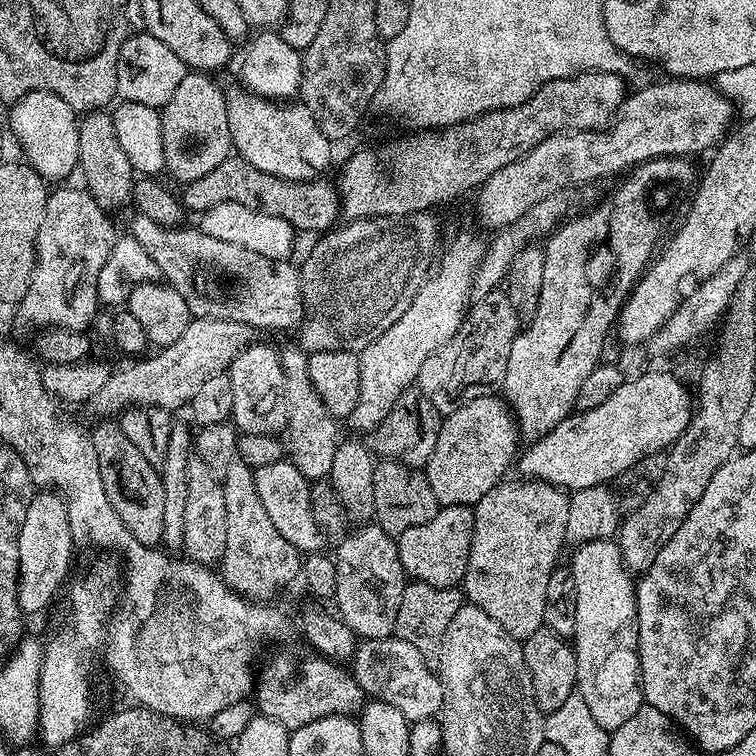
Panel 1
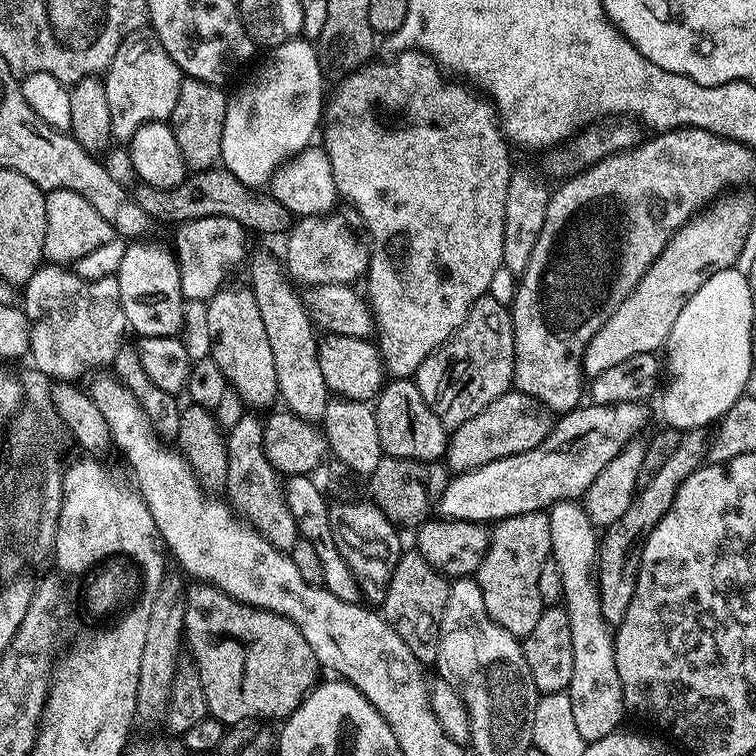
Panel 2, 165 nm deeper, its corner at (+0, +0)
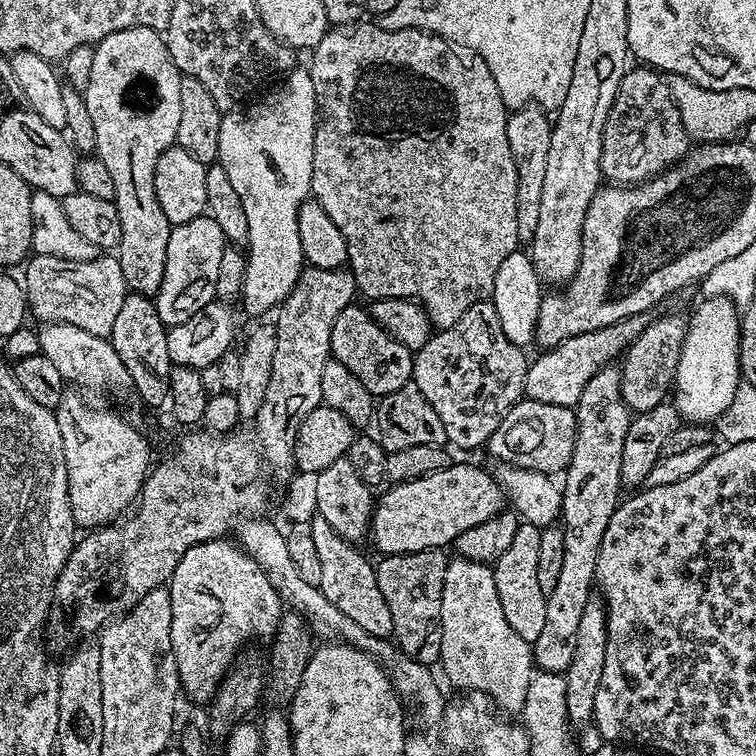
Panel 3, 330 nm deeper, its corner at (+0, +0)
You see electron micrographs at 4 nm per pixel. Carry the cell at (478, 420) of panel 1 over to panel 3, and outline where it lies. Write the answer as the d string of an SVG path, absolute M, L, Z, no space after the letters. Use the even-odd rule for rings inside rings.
M522 398L508 411L506 418L502 418L498 430L490 434L486 452L500 464L529 468L532 472L560 474L572 461L576 446L576 426L576 413L572 408Z

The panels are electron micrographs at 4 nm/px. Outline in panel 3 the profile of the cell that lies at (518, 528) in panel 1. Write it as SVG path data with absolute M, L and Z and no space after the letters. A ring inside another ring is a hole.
M520 523L518 534L514 534L510 546L502 554L502 558L494 561L492 573L498 586L498 598L502 602L502 614L506 614L506 622L510 622L514 634L530 645L542 634L546 626L547 596L542 594L538 586L538 549L542 538L541 529L534 524Z

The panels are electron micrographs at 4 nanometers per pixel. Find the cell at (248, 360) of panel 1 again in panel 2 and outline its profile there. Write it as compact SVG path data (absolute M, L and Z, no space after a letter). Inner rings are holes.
M225 286L207 301L204 320L212 331L210 355L218 362L229 385L244 399L245 405L266 407L277 403L276 371L274 354L262 326L262 314L258 314L258 302L254 302L251 287L231 288Z

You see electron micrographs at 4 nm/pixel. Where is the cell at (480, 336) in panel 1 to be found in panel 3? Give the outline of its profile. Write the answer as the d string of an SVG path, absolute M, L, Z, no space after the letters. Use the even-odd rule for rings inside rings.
M491 299L470 306L454 326L439 329L415 352L412 380L426 394L426 402L438 410L446 426L446 441L453 449L483 449L502 418L522 399L530 363L524 354L525 349L503 333Z

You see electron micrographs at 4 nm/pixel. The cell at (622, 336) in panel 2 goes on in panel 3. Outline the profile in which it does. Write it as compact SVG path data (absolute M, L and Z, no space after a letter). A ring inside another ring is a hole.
M643 315L632 316L629 320L620 320L617 324L609 324L606 328L596 328L593 332L578 334L574 338L566 338L557 346L541 351L537 360L528 365L524 396L530 400L541 400L547 404L557 404L572 408L582 398L582 390L598 370L609 367L612 360L621 355L632 341L644 332L646 321Z

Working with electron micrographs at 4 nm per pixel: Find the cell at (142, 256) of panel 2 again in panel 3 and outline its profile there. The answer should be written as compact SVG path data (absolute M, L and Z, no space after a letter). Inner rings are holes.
M153 28L118 30L102 38L93 52L94 62L91 63L89 82L82 95L86 110L90 112L90 122L94 124L95 155L105 164L114 182L113 201L122 222L118 259L125 285L133 292L155 297L156 291L162 286L166 270L166 242L170 225L166 214L162 214L162 206L158 206L158 194L154 194L154 166L158 166L161 154L176 144L178 118L182 114L182 74L170 58L170 50L163 35Z

